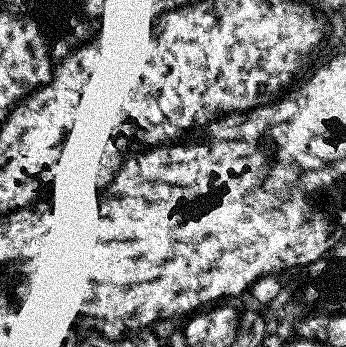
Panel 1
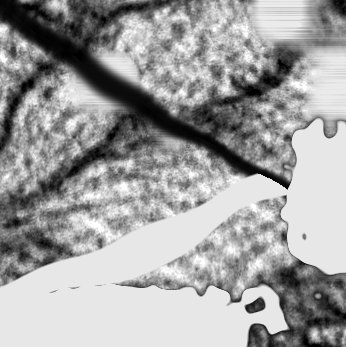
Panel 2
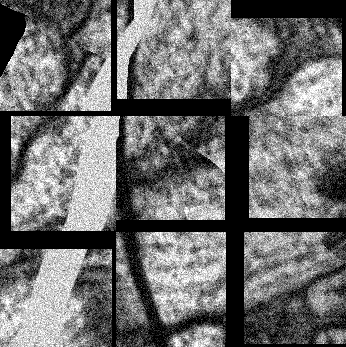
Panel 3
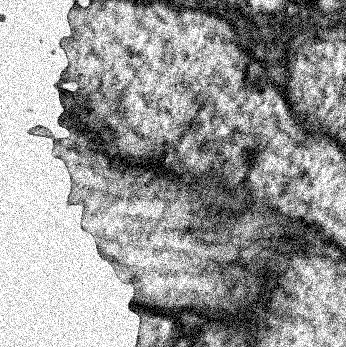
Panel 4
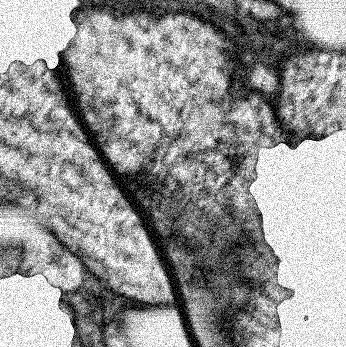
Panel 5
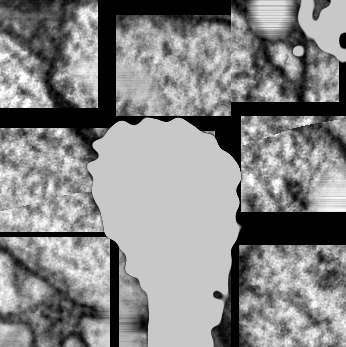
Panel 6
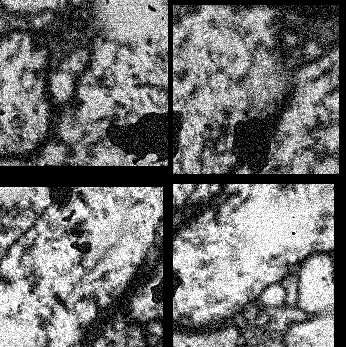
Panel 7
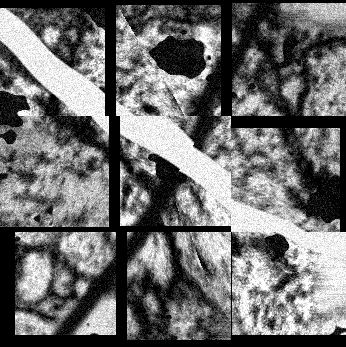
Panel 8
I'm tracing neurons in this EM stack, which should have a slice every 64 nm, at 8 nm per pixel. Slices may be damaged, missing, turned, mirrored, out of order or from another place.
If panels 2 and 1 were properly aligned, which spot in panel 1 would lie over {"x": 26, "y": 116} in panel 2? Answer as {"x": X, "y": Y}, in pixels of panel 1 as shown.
{"x": 4, "y": 150}

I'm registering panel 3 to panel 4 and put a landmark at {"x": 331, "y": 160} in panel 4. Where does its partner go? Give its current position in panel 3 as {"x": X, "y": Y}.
{"x": 37, "y": 159}

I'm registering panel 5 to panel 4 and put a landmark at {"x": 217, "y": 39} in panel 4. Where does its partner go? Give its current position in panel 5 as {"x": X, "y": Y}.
{"x": 201, "y": 43}

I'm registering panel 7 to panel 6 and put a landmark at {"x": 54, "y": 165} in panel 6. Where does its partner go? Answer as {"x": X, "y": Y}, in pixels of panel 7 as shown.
{"x": 297, "y": 161}

